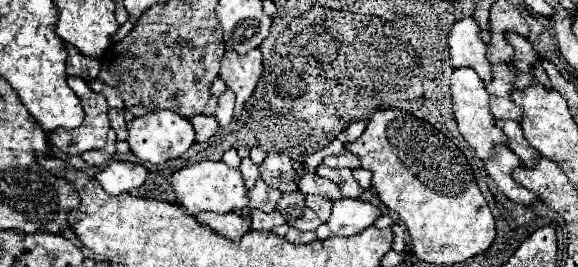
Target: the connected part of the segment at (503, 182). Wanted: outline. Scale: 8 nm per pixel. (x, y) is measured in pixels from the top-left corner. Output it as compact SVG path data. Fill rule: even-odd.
M496 148L496 156L490 158L488 162L484 162L488 174L492 176L492 180L496 182L496 186L512 200L512 202L518 202L518 204L524 204L524 206L530 206L538 200L536 192L532 190L526 190L524 186L520 186L514 178L512 178L512 172L516 168L522 166L520 158L510 150L510 148Z

